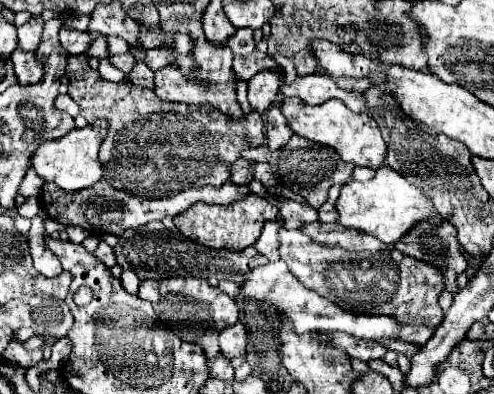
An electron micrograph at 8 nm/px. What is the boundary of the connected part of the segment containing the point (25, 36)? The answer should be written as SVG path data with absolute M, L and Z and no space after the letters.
M34 17L34 23L24 23L22 27L18 27L18 47L26 51L36 51L40 45L42 29L44 29L42 17Z

